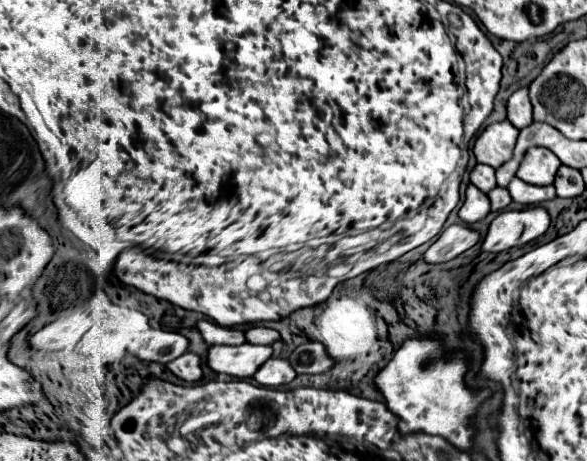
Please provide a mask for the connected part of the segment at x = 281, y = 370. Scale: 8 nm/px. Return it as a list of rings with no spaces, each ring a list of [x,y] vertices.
[[[281,357],[267,359],[253,375],[253,379],[263,387],[281,387],[281,385],[291,383],[295,377],[297,377],[297,373],[291,367],[291,363]]]

